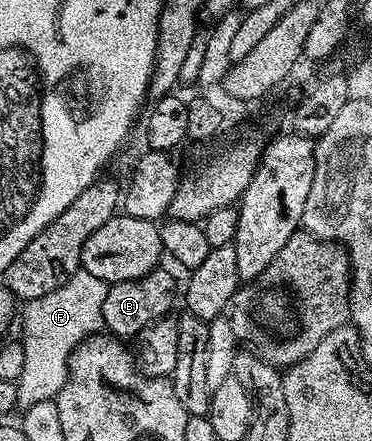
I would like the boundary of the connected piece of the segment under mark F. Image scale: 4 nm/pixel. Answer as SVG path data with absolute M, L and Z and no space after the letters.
M79 269L68 278L66 285L60 286L46 297L35 298L28 302L22 310L22 344L25 357L25 366L19 380L16 382L18 392L17 407L25 410L38 402L54 400L58 391L64 387L68 379L68 358L85 338L91 337L103 327L102 304L105 303L109 285L96 276Z

